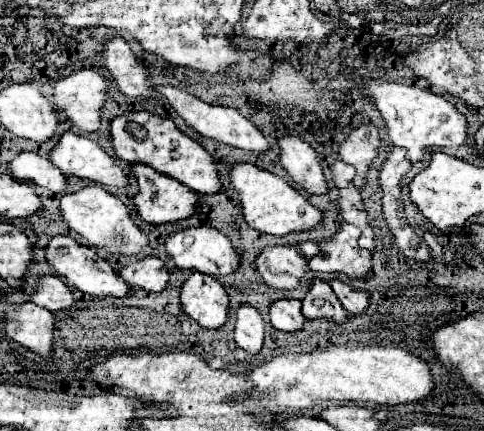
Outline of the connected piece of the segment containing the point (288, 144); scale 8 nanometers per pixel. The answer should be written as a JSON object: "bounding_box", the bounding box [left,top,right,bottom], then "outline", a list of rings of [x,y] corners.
{"bounding_box":[279,137,327,195],"outline":[[[279,137],[279,165],[289,173],[289,177],[301,185],[305,191],[321,195],[327,191],[327,181],[319,165],[319,157],[311,145],[299,137]]]}

